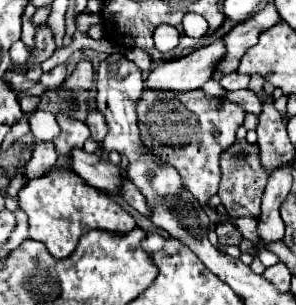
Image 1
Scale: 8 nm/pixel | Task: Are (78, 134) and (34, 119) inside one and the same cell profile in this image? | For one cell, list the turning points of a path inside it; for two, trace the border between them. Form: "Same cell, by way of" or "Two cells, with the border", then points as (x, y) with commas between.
Two cells, with the border (52, 142), (55, 138), (57, 138), (57, 136), (60, 136), (61, 133), (61, 127), (59, 126), (58, 120), (56, 119), (56, 114)

